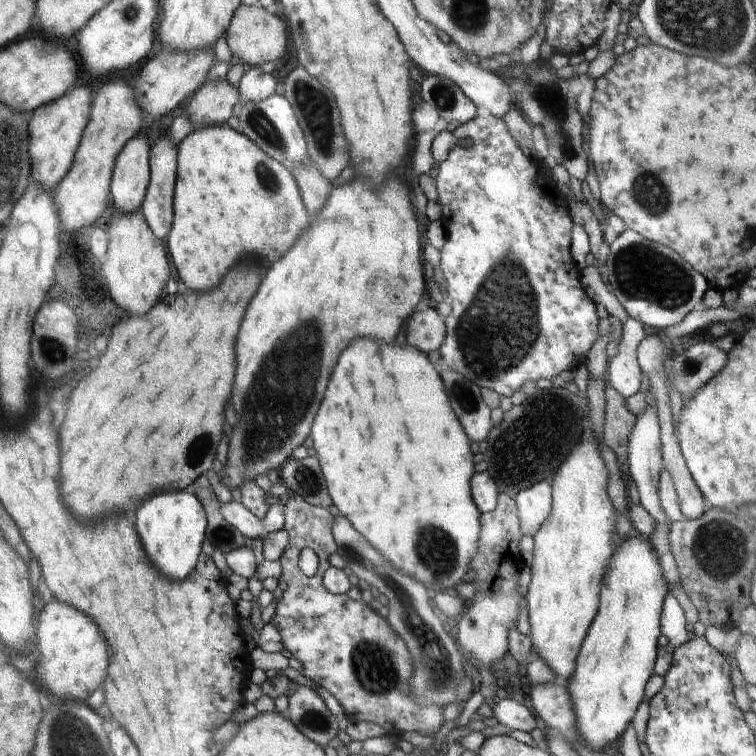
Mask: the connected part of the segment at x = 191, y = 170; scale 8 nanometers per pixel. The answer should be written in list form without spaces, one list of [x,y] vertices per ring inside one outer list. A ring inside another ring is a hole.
[[[228,123],[226,124],[210,124],[210,126],[204,126],[204,128],[197,128],[192,131],[182,142],[180,148],[180,176],[179,183],[177,184],[177,192],[175,196],[176,216],[175,224],[169,236],[169,248],[172,248],[172,256],[178,264],[178,270],[182,272],[182,278],[186,280],[186,284],[194,290],[210,290],[210,288],[216,288],[218,284],[222,284],[224,276],[228,274],[230,268],[234,268],[238,262],[240,262],[240,256],[242,254],[248,254],[248,252],[258,252],[262,254],[268,262],[274,262],[278,260],[284,252],[288,252],[288,248],[292,244],[296,244],[294,240],[298,238],[300,230],[308,226],[308,214],[307,210],[304,210],[304,204],[300,196],[300,191],[296,184],[296,180],[289,171],[289,168],[280,164],[278,160],[274,160],[272,156],[268,156],[267,152],[264,152],[263,148],[259,145],[256,146],[253,140],[250,140],[244,133],[239,130],[232,129]]]

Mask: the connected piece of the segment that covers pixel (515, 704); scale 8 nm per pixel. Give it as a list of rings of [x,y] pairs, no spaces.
[[[510,696],[494,704],[492,710],[494,722],[500,722],[514,731],[530,733],[540,724],[538,717],[532,715],[530,709]]]

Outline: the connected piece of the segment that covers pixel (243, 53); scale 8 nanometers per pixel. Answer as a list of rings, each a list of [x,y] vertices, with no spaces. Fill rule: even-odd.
[[[243,6],[240,7],[232,22],[227,34],[227,43],[233,56],[240,62],[239,64],[247,69],[252,66],[260,66],[262,62],[276,62],[278,58],[282,58],[286,44],[288,44],[288,36],[286,36],[284,22],[273,13],[272,9]]]

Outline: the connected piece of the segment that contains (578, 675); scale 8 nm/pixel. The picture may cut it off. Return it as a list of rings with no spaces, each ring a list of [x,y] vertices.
[[[626,536],[614,548],[612,558],[608,560],[608,568],[604,570],[604,584],[600,586],[600,604],[598,612],[592,621],[588,634],[584,637],[578,663],[574,674],[566,682],[568,694],[572,699],[572,708],[576,713],[576,728],[580,732],[582,742],[592,752],[602,752],[612,742],[620,740],[622,732],[630,724],[638,704],[644,698],[644,686],[652,676],[658,636],[660,636],[660,618],[662,618],[662,604],[668,594],[668,581],[660,568],[658,556],[652,544],[640,536]]]

